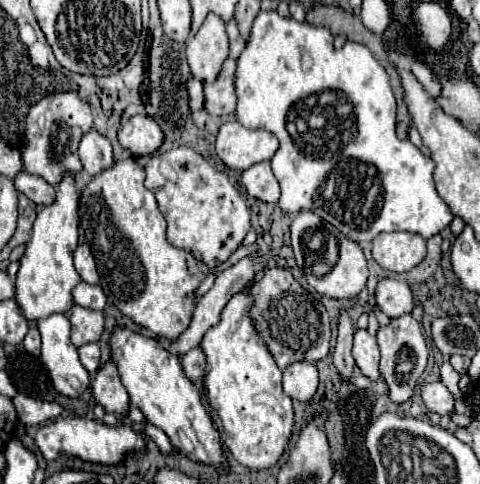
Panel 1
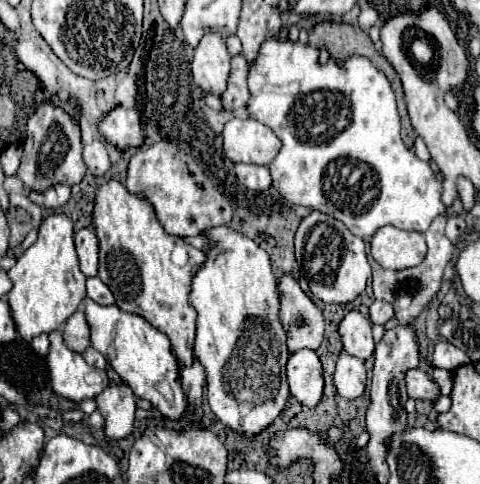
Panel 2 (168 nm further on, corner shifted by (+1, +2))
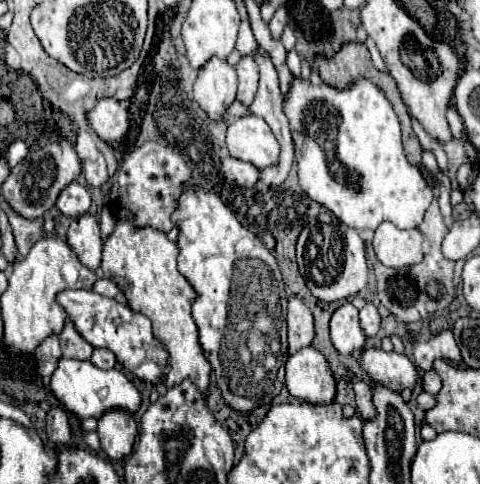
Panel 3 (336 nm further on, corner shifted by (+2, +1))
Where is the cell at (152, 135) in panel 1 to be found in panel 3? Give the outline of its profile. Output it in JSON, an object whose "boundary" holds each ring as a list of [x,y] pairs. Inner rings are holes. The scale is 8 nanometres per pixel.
{"boundary":[[[100,99],[96,107],[88,111],[88,121],[98,137],[106,143],[122,141],[130,127],[128,111],[116,99]]]}

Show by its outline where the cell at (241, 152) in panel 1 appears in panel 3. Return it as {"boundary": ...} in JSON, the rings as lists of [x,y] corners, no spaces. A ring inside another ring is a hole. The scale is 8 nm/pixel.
{"boundary":[[[254,115],[230,119],[226,145],[234,159],[248,161],[260,171],[268,165],[278,163],[280,145],[272,135],[268,123]]]}

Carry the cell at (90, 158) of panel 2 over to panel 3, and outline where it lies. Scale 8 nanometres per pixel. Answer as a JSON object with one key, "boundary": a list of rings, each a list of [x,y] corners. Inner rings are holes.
{"boundary":[[[98,153],[98,157],[94,159],[86,159],[82,163],[84,169],[84,177],[92,187],[102,187],[108,181],[108,171],[106,171],[106,161],[104,155]]]}

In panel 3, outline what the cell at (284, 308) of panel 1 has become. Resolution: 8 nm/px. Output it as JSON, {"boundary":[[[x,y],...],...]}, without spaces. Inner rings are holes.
{"boundary":[[[296,295],[288,297],[286,321],[288,321],[288,343],[290,343],[288,351],[290,351],[290,355],[296,353],[300,347],[312,345],[314,317],[312,317],[310,309],[306,307],[306,303]]]}

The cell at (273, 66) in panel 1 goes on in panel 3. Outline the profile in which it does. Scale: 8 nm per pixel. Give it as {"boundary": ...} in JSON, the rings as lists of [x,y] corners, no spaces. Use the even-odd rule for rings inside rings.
{"boundary":[[[292,75],[290,89],[284,93],[282,109],[290,121],[298,183],[312,201],[324,205],[344,225],[358,231],[374,231],[382,221],[390,221],[398,229],[416,229],[424,221],[428,205],[434,199],[434,189],[426,183],[420,169],[408,163],[402,151],[398,117],[384,91],[368,81],[368,77],[358,77],[348,87],[336,89],[326,83],[312,85],[308,79]]]}

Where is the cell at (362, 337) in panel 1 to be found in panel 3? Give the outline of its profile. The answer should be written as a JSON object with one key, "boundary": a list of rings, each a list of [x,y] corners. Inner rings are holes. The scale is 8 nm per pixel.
{"boundary":[[[344,303],[340,309],[334,311],[330,319],[330,339],[336,351],[342,355],[352,355],[364,349],[366,337],[360,329],[358,309],[352,303]]]}

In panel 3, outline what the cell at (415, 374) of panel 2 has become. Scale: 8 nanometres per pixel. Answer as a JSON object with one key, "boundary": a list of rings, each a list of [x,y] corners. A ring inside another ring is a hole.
{"boundary":[[[364,349],[360,367],[366,369],[366,373],[376,381],[384,383],[386,387],[394,391],[402,389],[414,389],[418,383],[418,369],[416,365],[406,357],[398,353],[384,353],[378,349]]]}

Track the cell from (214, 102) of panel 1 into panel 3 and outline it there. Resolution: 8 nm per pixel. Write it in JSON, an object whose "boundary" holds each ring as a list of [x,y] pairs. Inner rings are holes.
{"boundary":[[[242,57],[240,63],[236,65],[236,73],[238,73],[236,101],[240,101],[242,105],[250,105],[256,95],[256,89],[258,89],[258,67],[256,67],[254,59]]]}

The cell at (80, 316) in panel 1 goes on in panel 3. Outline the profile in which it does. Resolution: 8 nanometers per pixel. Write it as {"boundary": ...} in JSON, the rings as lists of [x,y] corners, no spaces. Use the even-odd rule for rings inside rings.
{"boundary":[[[66,321],[62,333],[60,333],[60,345],[62,345],[62,355],[70,357],[70,359],[80,359],[80,361],[88,361],[94,347],[88,345],[80,333],[76,331],[76,327],[72,325],[72,321]]]}

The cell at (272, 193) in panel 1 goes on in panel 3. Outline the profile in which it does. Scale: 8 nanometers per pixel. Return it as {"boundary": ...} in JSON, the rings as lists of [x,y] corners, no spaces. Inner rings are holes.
{"boundary":[[[234,157],[222,159],[222,173],[228,181],[232,181],[240,187],[252,187],[260,179],[260,171],[252,163],[246,163],[246,161],[240,161]]]}

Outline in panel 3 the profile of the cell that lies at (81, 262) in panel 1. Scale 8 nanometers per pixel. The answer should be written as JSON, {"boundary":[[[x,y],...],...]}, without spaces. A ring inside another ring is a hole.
{"boundary":[[[92,215],[76,217],[68,229],[66,241],[78,255],[82,265],[86,265],[92,271],[98,271],[102,257],[102,237],[98,221]]]}

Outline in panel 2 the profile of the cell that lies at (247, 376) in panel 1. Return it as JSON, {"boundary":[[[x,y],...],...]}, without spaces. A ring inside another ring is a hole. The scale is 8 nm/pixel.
{"boundary":[[[231,226],[203,232],[211,240],[205,262],[191,280],[189,304],[197,312],[195,358],[207,374],[207,400],[215,416],[239,434],[259,434],[289,400],[285,364],[289,350],[279,322],[279,290],[269,254]]]}

